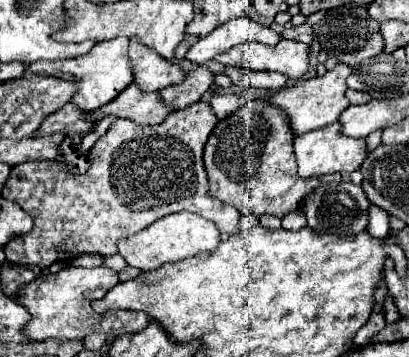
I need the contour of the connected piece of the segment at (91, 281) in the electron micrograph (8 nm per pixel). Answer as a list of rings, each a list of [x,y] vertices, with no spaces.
[[[67,266],[59,270],[57,274],[39,276],[35,284],[27,284],[21,288],[21,296],[17,298],[19,304],[23,304],[31,312],[29,324],[25,324],[25,334],[29,340],[45,340],[45,338],[85,338],[91,332],[107,332],[109,336],[121,336],[129,332],[141,332],[149,322],[147,312],[137,310],[109,310],[105,314],[97,314],[91,308],[93,300],[101,300],[105,292],[109,292],[113,286],[119,284],[117,272],[99,266],[99,268],[79,268],[79,266]]]

